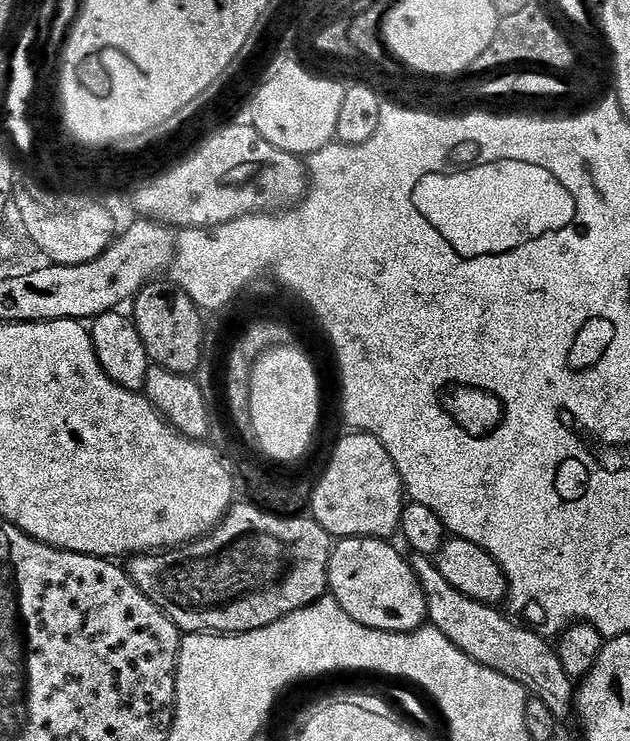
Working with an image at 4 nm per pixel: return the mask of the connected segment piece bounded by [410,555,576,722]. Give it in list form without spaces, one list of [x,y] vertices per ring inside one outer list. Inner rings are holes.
[[[413,555],[410,563],[424,591],[428,607],[427,623],[431,627],[438,629],[450,642],[454,642],[454,646],[464,651],[473,662],[493,668],[506,678],[516,680],[535,699],[546,702],[557,721],[564,722],[568,715],[573,715],[576,699],[573,677],[562,670],[562,662],[555,647],[541,633],[523,623],[515,624],[511,615],[503,616],[499,612],[499,607],[483,604],[462,594],[462,590],[454,590],[454,586],[450,586],[450,582],[442,578],[429,557]]]

